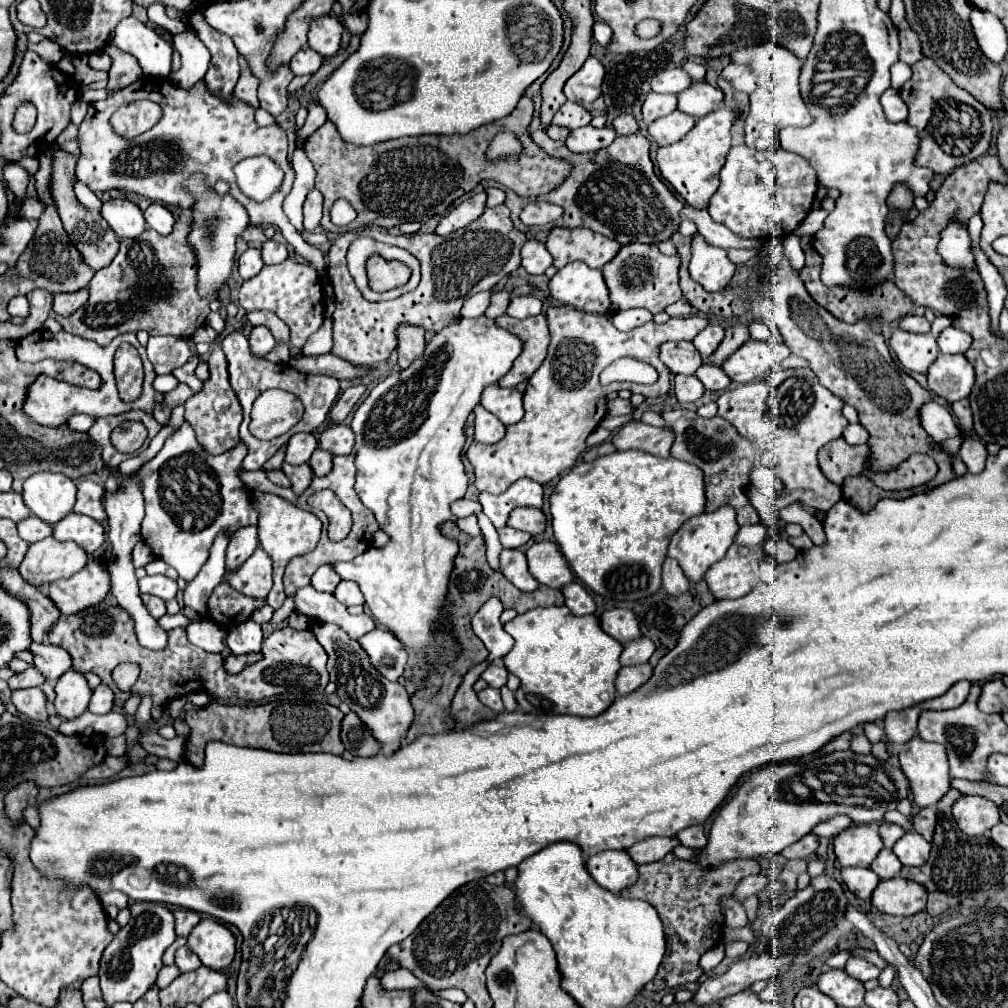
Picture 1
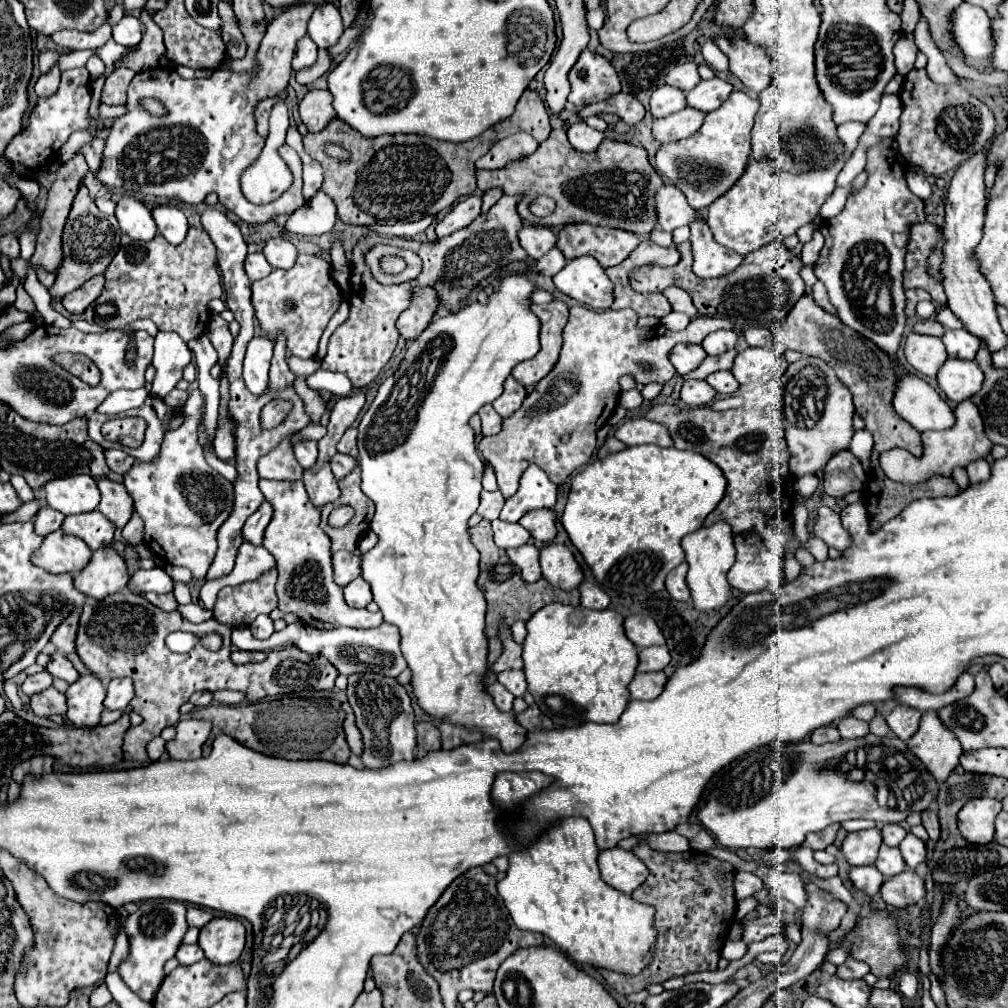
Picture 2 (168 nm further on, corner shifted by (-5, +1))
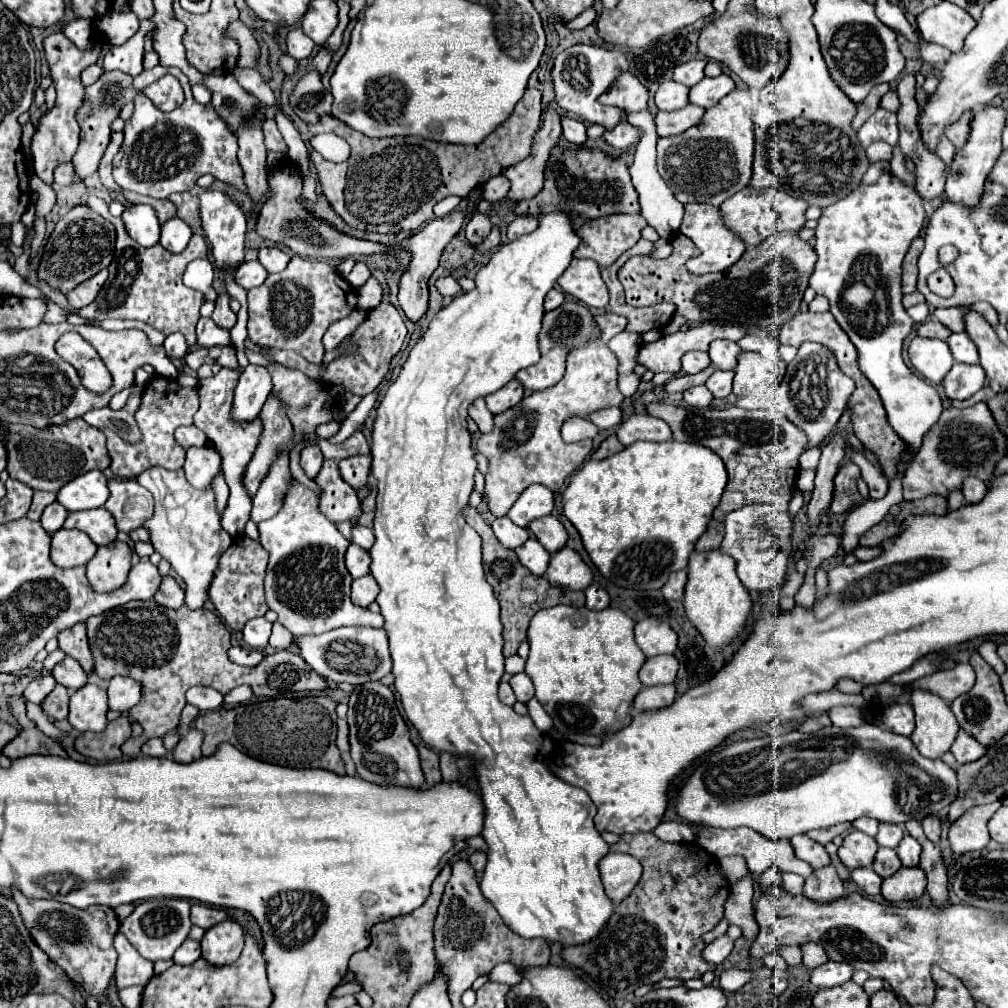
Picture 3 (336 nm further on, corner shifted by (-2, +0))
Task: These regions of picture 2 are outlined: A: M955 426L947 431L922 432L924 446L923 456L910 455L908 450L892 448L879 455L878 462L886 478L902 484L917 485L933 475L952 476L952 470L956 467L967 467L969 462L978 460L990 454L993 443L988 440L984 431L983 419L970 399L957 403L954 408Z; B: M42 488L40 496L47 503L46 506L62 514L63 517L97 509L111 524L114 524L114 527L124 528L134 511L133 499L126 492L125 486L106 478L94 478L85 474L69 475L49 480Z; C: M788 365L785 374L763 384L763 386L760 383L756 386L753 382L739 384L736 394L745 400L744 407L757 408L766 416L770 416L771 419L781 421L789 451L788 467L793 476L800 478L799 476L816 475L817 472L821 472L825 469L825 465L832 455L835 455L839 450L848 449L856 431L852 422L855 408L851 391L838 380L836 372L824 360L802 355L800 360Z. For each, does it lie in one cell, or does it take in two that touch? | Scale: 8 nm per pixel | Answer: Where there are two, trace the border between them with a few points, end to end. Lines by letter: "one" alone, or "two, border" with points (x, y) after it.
A: one
B: two, border (97, 478), (95, 482), (99, 493), (99, 501), (96, 508)
C: one

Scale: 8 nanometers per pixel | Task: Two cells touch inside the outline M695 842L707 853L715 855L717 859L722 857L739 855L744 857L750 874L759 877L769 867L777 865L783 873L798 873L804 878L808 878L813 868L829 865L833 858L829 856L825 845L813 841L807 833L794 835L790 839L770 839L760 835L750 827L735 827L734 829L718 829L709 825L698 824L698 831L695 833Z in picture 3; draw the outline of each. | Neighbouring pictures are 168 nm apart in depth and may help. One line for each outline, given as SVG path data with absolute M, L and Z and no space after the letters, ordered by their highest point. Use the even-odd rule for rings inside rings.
M698 824L698 831L695 833L695 842L701 849L707 853L715 855L717 859L722 857L739 855L744 857L750 874L759 877L769 867L777 865L782 869L783 873L798 873L804 878L808 878L812 873L813 867L796 857L792 844L789 839L770 839L760 835L750 827L735 827L734 829L718 829L717 827L709 827L709 825Z
M807 833L794 835L789 840L796 857L806 864L810 864L813 868L829 865L833 861L833 858L827 853L825 845L813 841Z

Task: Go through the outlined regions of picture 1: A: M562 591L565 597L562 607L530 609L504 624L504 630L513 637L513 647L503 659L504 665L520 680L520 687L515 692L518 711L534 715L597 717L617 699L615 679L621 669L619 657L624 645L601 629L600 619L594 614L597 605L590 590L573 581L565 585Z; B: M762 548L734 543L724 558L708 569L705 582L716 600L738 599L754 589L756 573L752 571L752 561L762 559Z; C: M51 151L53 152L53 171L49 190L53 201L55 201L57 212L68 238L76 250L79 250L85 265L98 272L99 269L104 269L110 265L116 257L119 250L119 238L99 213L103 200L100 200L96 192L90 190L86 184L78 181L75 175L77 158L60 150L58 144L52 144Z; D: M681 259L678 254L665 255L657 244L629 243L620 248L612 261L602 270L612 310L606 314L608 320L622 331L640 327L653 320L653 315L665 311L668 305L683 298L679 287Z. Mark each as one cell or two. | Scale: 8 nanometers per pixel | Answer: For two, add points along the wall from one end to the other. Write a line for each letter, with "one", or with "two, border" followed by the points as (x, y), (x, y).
A: two, border (565, 603), (575, 614), (593, 614)
B: one
C: two, border (77, 180), (74, 183), (75, 197), (86, 207), (98, 210)
D: two, border (612, 309), (643, 307), (653, 314)

